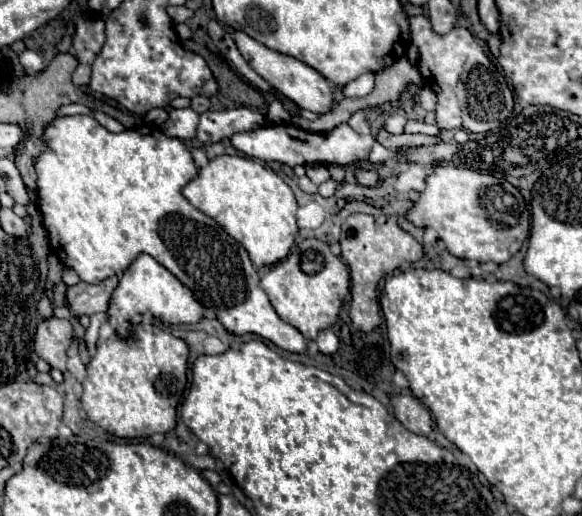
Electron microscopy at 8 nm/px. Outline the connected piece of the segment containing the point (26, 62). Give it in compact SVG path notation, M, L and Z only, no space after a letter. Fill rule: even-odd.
M24 51L24 53L20 55L20 63L24 65L24 69L26 69L28 73L40 73L40 71L46 69L44 59L42 59L36 51Z

